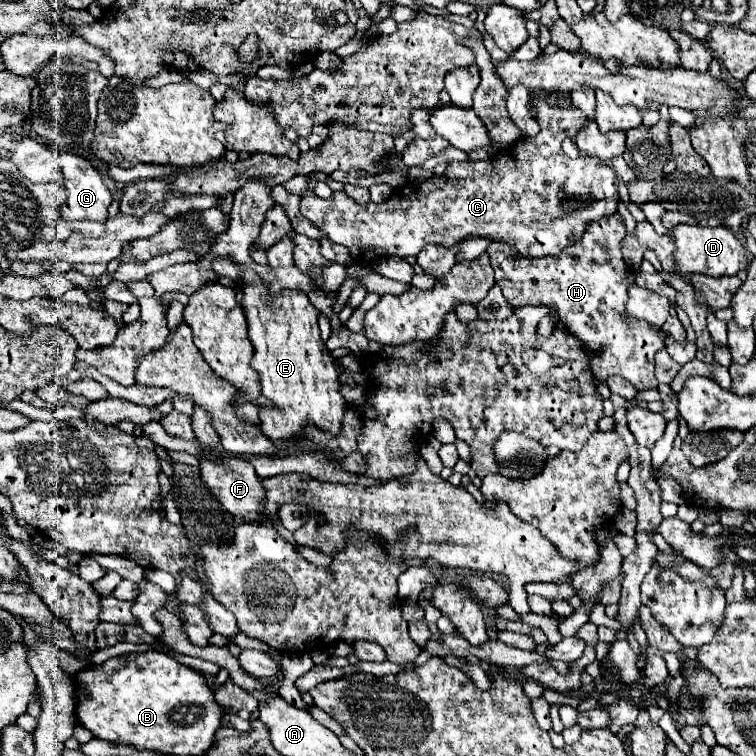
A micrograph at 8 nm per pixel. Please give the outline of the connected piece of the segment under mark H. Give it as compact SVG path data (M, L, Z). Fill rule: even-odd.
M614 213L588 223L584 237L560 255L540 259L520 257L504 241L492 243L488 247L488 255L496 271L496 283L512 309L544 303L558 311L566 329L580 339L582 349L590 349L586 355L596 383L604 383L612 375L620 375L632 381L638 391L656 389L654 355L664 347L664 335L658 327L648 325L646 321L626 317L624 305L628 301L628 287L636 283L636 277L620 253L620 241L624 237L624 219L620 213ZM556 259L562 259L566 273L556 275L556 271L548 273L548 269L544 269L546 263L554 265Z

